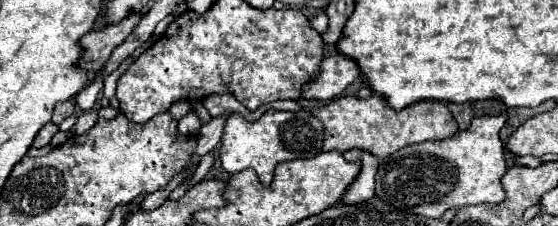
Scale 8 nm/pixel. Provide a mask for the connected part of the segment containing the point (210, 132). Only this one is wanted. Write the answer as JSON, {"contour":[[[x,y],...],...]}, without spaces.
{"contour":[[[225,111],[219,117],[213,117],[209,123],[205,123],[199,131],[199,143],[197,143],[197,155],[195,157],[203,157],[205,153],[209,153],[211,149],[215,149],[219,145],[221,133],[223,133],[223,123],[227,121],[227,115],[231,115],[229,111]]]}

